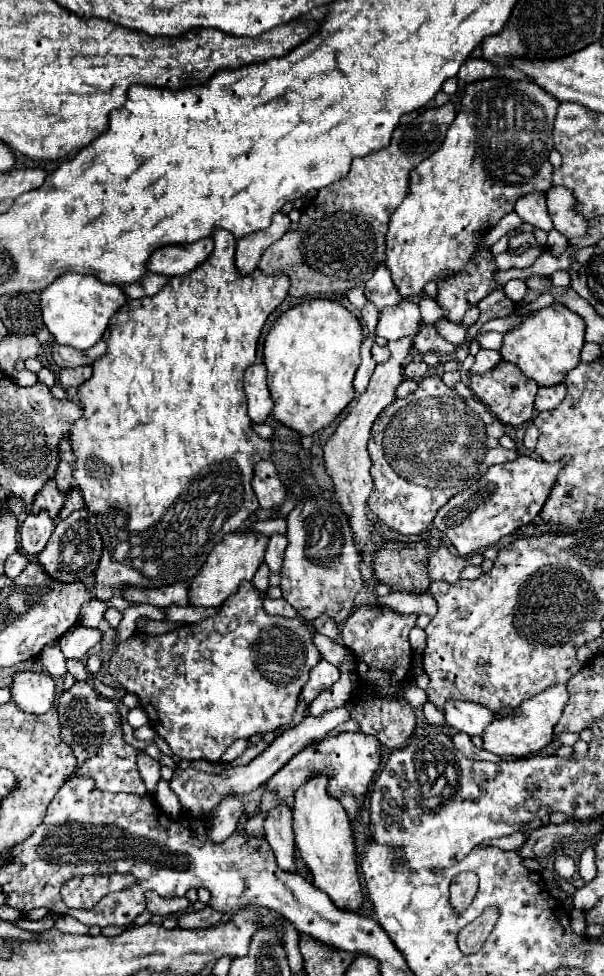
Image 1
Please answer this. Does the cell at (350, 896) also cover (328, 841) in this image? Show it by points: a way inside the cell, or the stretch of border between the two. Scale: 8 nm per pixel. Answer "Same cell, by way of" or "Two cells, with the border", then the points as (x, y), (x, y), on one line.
Same cell, by way of (335, 868)

